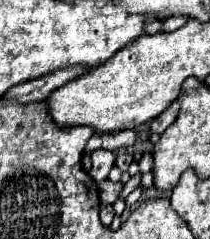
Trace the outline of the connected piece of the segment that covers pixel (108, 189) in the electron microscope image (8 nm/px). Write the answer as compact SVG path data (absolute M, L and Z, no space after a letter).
M104 180L98 184L98 192L100 192L100 202L104 204L114 204L114 200L120 196L124 184L122 182L112 182L112 180Z

